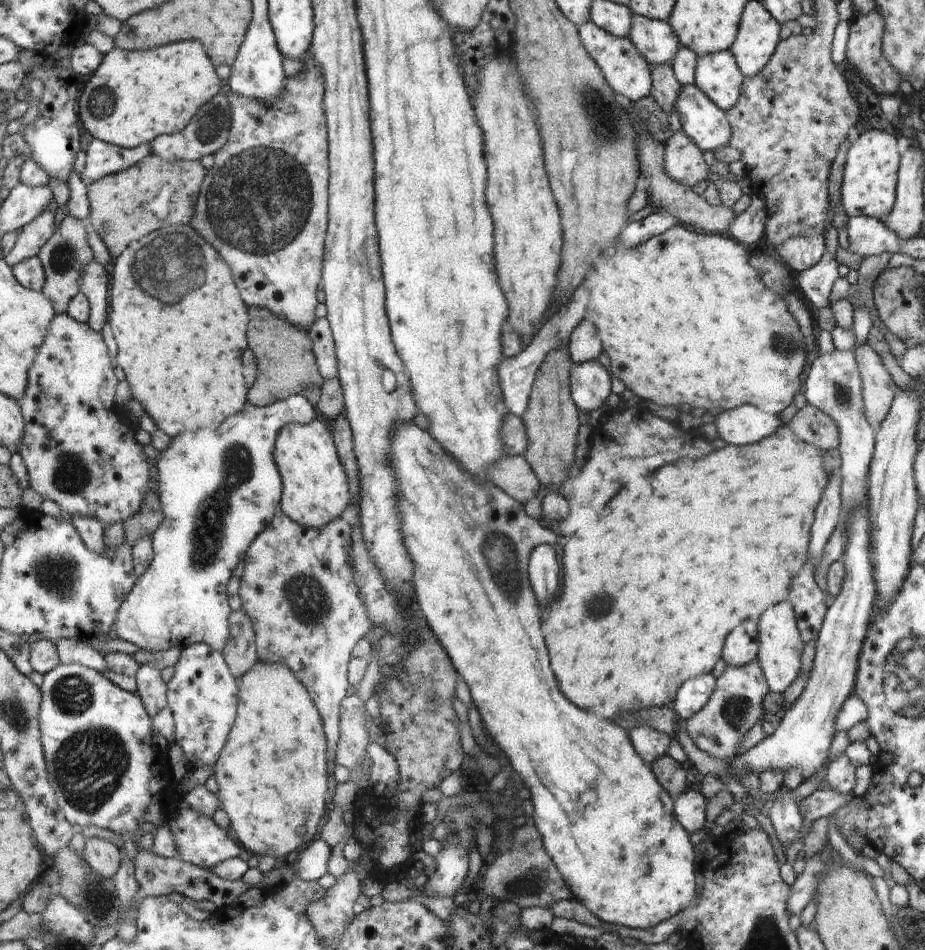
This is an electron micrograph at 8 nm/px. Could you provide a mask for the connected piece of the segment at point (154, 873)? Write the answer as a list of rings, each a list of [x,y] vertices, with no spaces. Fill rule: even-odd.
[[[142,847],[138,848],[138,850],[135,865],[138,882],[140,882],[140,894],[138,894],[138,905],[132,910],[134,920],[139,920],[138,914],[140,914],[142,902],[148,896],[162,896],[178,892],[195,901],[210,900],[210,902],[216,903],[221,911],[223,907],[234,907],[237,904],[236,900],[240,898],[240,894],[249,889],[249,885],[242,879],[237,881],[228,880],[218,876],[210,869],[189,863],[181,858],[166,858],[154,850],[148,851]]]

